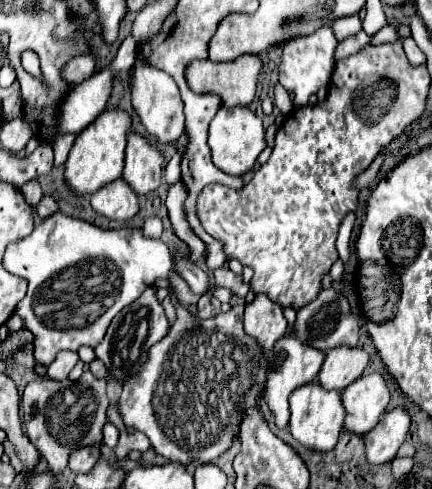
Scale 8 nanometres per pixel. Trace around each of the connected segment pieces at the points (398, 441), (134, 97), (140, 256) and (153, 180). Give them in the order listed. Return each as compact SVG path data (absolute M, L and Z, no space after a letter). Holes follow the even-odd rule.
M397 407L387 411L371 433L365 435L367 461L371 465L389 463L395 459L397 449L403 445L409 431L409 415L405 409Z
M135 61L135 73L131 83L131 103L137 111L141 123L145 125L147 133L153 135L159 143L173 143L185 131L185 113L183 113L183 99L179 95L179 87L161 69L151 69L143 61Z
M57 211L51 217L43 219L41 225L37 225L31 235L13 241L7 247L3 257L3 267L9 273L15 273L29 283L27 295L17 305L15 313L21 315L21 319L25 321L25 329L31 331L35 337L33 339L35 359L47 367L61 349L77 351L83 345L95 347L97 343L101 343L111 319L125 305L131 305L147 287L155 283L155 279L169 277L173 269L173 257L163 241L145 237L141 229L101 229L97 225L91 225L75 217L67 217ZM91 261L107 261L107 263L105 269L95 271L91 269ZM95 281L99 281L99 291L89 291L93 285L97 285Z
M135 131L127 135L123 179L133 187L137 195L151 193L159 187L163 163L165 161L161 153L145 137L141 137Z

